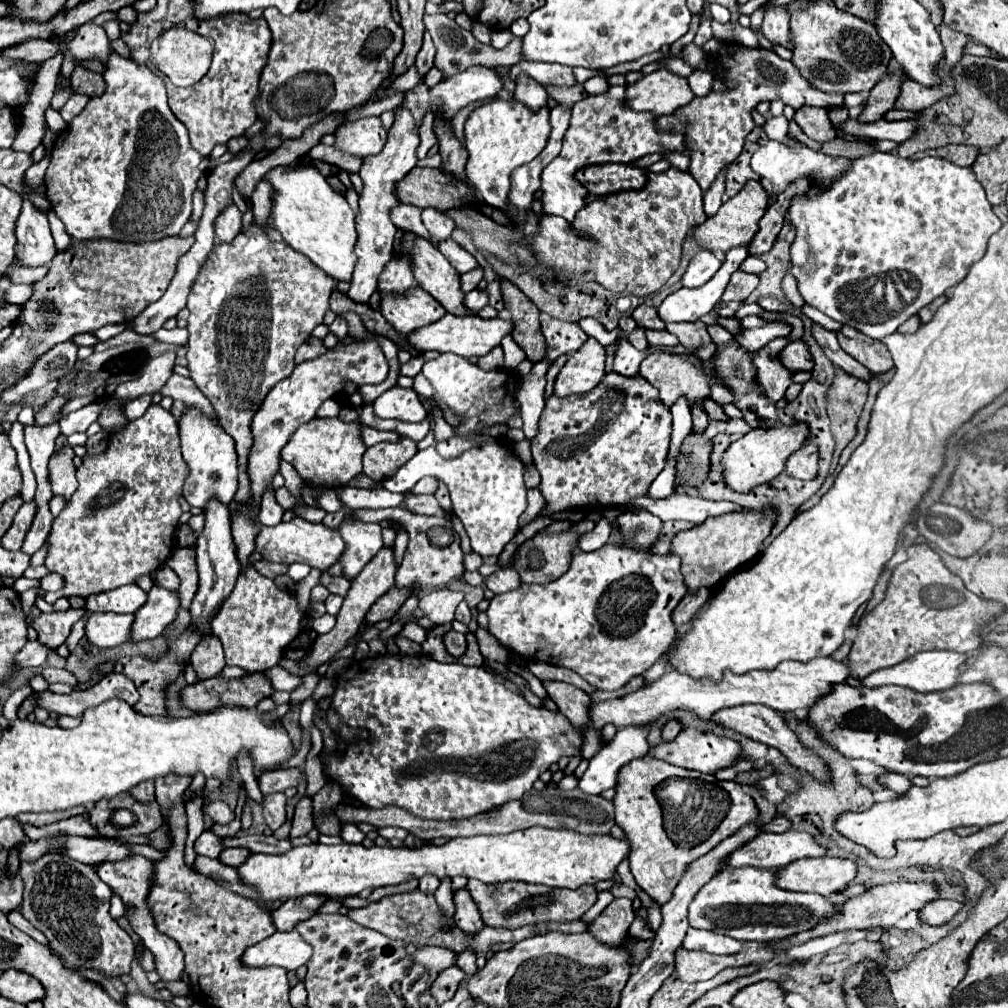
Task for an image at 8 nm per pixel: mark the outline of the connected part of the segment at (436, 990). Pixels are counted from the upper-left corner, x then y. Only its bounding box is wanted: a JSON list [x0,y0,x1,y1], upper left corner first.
[431,965,465,1005]

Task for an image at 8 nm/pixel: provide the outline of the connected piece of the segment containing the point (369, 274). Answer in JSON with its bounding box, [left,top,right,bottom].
[347,111,421,303]

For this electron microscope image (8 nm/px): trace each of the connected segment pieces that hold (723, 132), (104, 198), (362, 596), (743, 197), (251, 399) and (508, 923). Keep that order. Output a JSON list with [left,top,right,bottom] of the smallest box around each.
[[659,43,843,191],[45,53,201,241],[299,547,397,667],[693,181,769,251],[187,217,335,505],[467,879,597,929]]

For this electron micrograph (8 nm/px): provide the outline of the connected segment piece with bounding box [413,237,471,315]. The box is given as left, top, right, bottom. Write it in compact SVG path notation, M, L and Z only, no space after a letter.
M417 237L413 253L413 271L421 289L431 293L447 313L469 315L465 305L465 293L459 285L459 271L441 255L441 251L429 241Z

